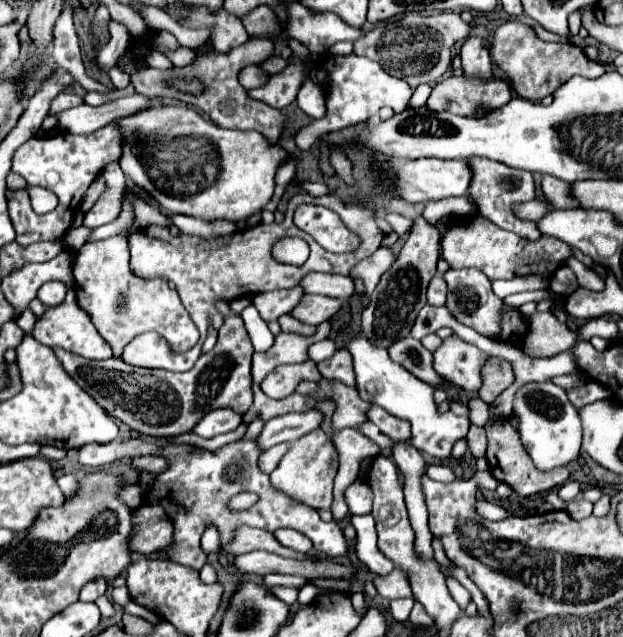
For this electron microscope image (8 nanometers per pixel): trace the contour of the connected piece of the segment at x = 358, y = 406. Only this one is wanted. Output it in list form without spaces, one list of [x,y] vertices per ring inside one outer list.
[[[328,379],[318,381],[320,389],[322,389],[322,397],[332,397],[338,403],[338,409],[334,413],[334,429],[342,429],[342,427],[359,427],[364,421],[368,421],[368,407],[372,407],[370,403],[364,403],[364,399],[360,399],[358,391],[354,387],[344,387],[344,383],[330,387]]]

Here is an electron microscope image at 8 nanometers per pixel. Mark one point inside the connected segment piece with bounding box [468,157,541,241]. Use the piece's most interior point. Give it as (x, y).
(495, 188)

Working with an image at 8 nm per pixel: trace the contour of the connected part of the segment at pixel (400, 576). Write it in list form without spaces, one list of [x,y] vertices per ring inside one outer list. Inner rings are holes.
[[[394,567],[392,573],[378,577],[374,581],[376,591],[386,597],[386,599],[398,599],[398,597],[408,597],[410,583],[408,583],[408,573],[402,571],[400,567]]]

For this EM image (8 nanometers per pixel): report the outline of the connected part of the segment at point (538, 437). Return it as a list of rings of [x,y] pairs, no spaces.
[[[552,381],[528,383],[516,393],[514,411],[520,423],[518,431],[522,437],[522,445],[540,471],[566,467],[570,461],[578,459],[582,439],[580,415],[568,401],[568,395],[562,387],[556,387]]]

